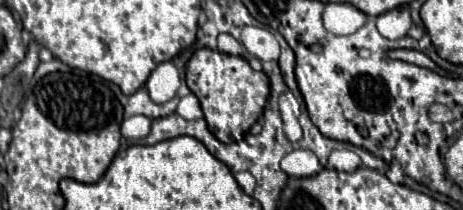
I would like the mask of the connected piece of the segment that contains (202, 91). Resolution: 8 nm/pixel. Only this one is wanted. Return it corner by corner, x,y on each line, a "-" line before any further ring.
210,48
194,52
186,68
186,84
200,100
210,132
224,144
239,142
244,138
244,134
262,116
270,94
270,82
264,72
252,70
242,56
230,56

